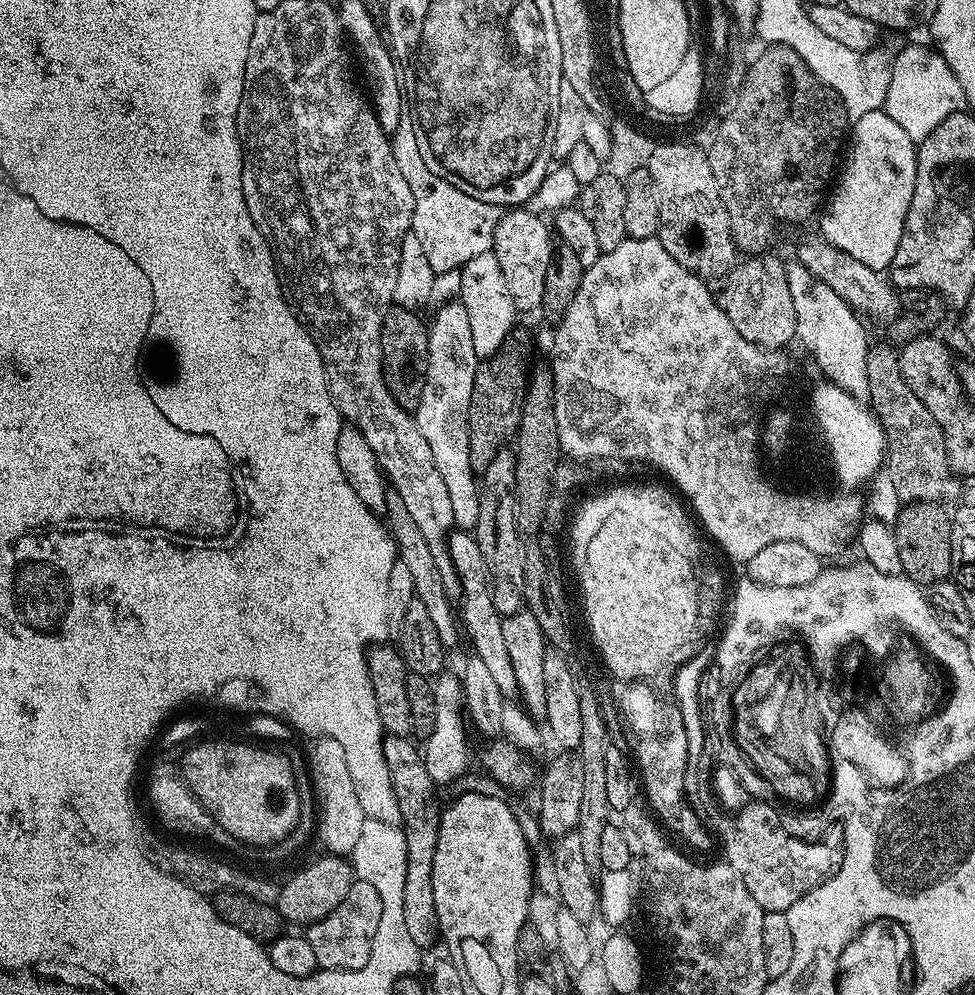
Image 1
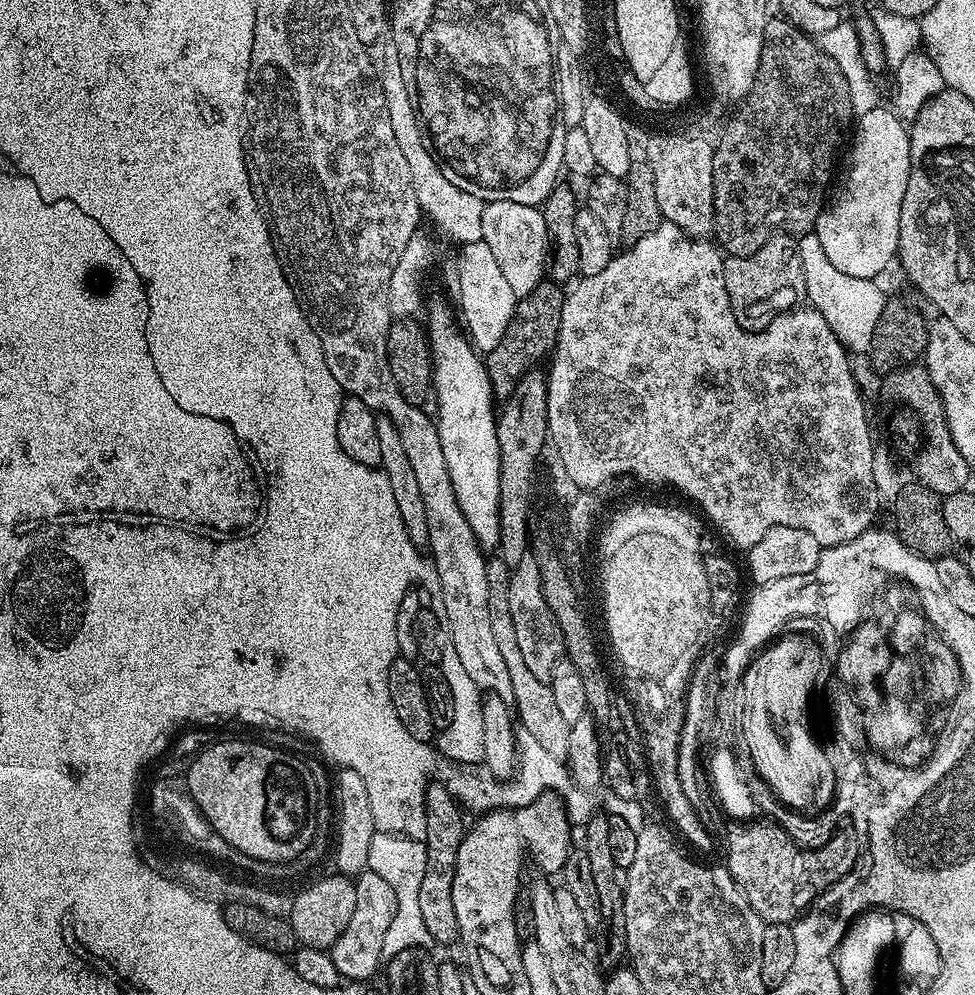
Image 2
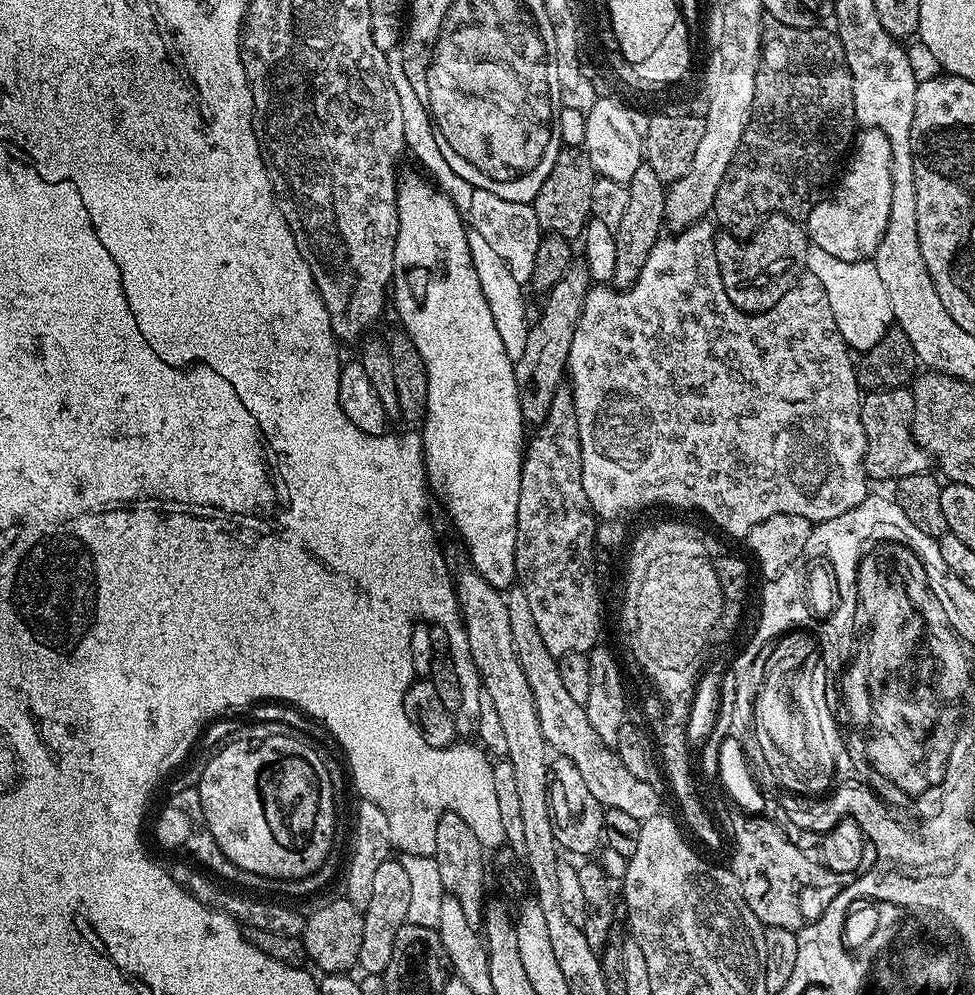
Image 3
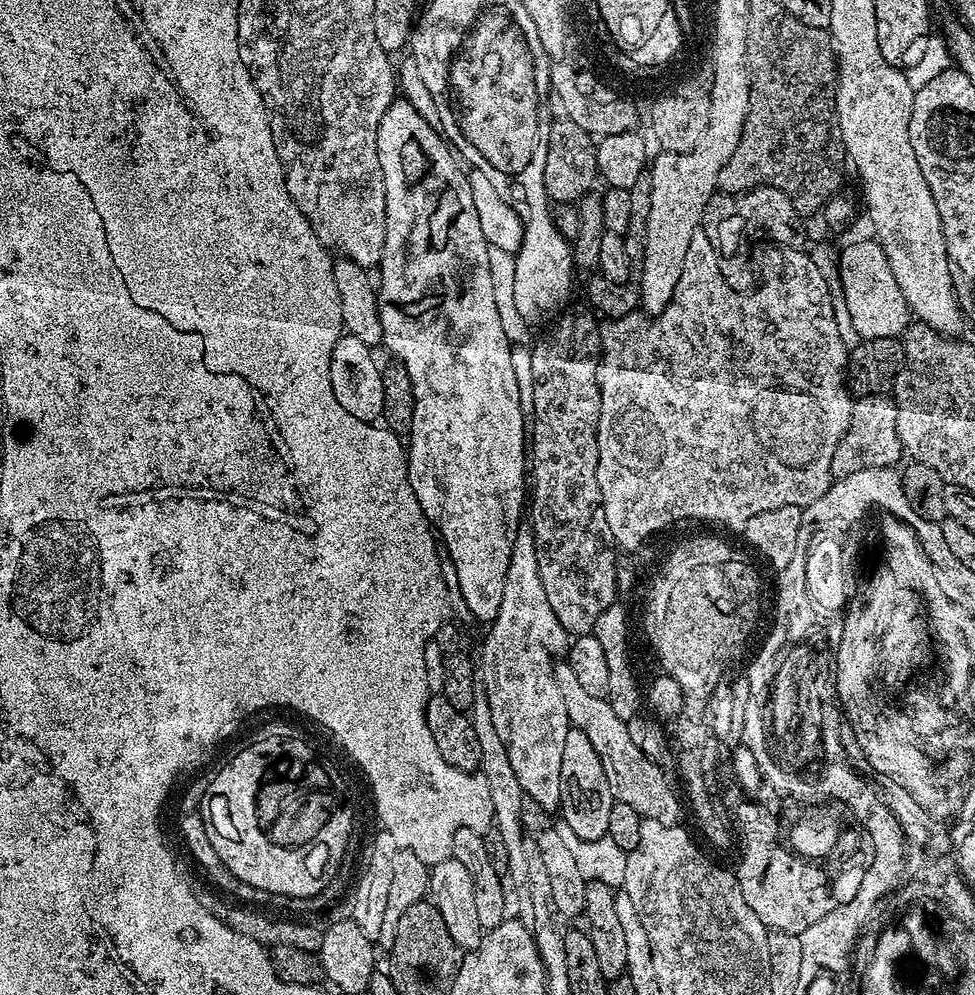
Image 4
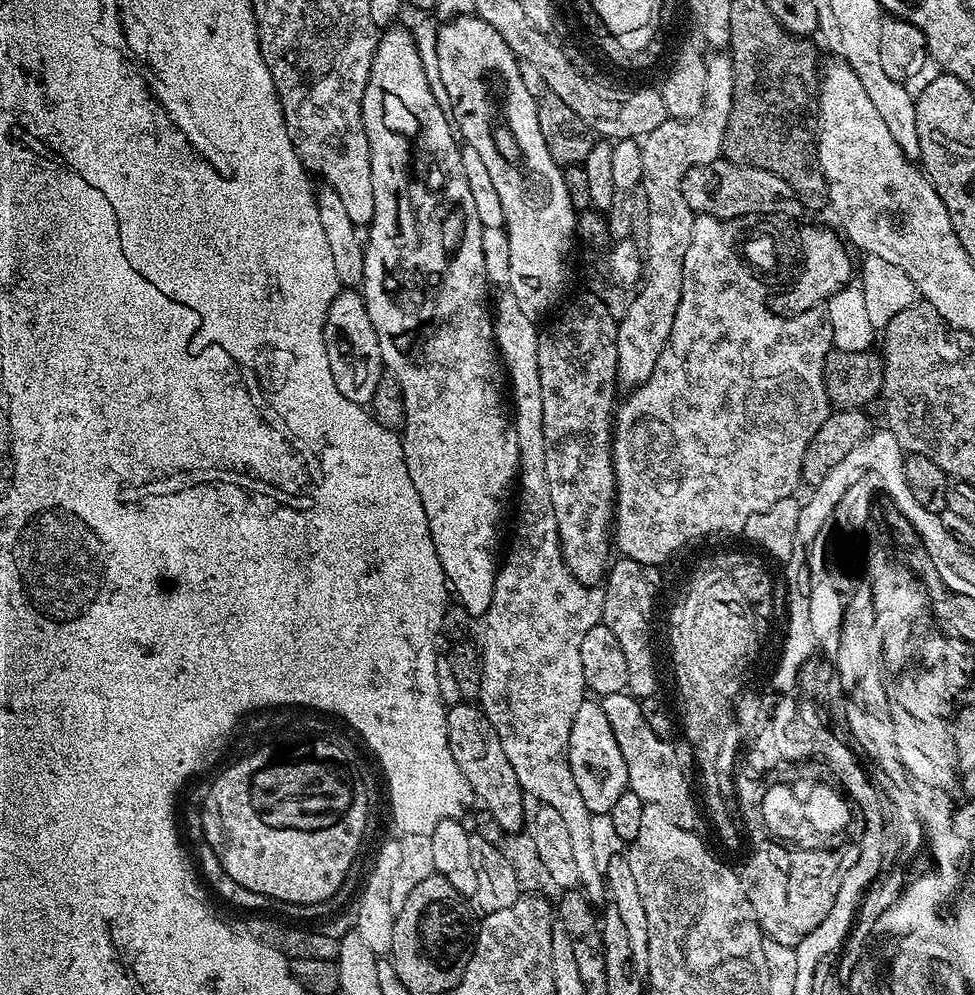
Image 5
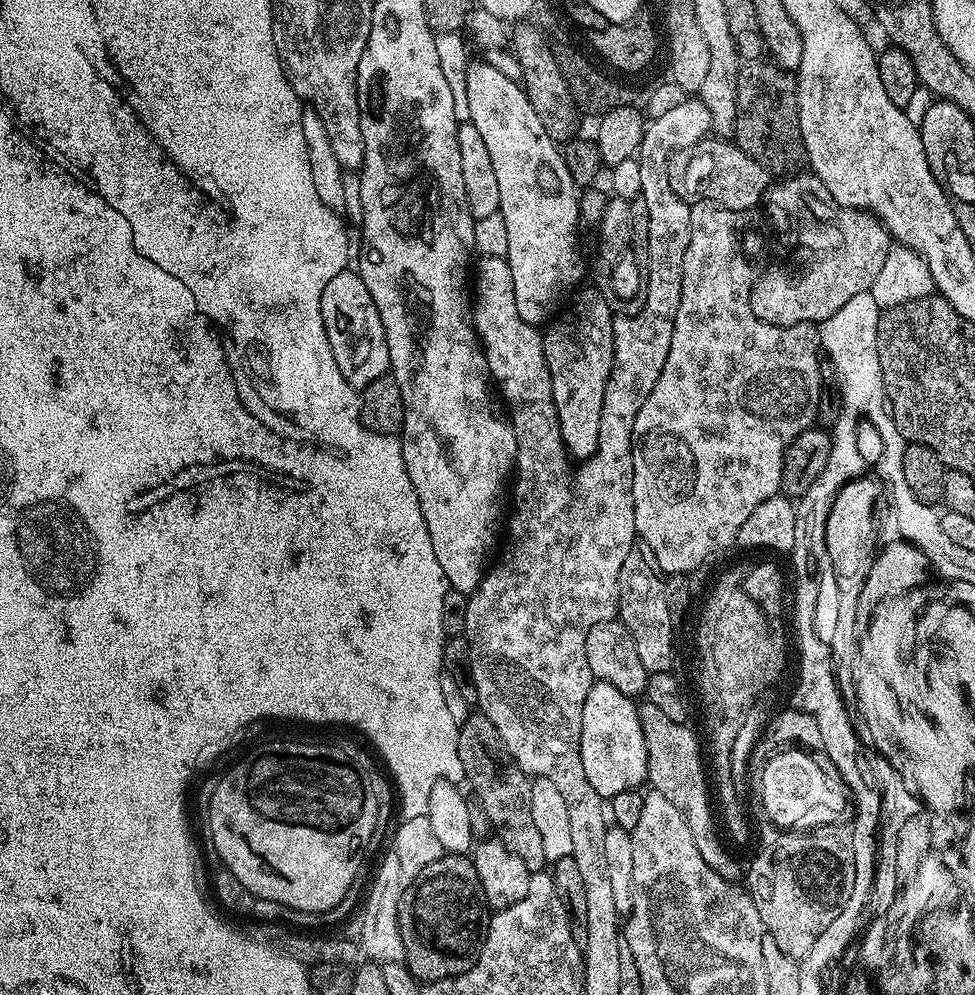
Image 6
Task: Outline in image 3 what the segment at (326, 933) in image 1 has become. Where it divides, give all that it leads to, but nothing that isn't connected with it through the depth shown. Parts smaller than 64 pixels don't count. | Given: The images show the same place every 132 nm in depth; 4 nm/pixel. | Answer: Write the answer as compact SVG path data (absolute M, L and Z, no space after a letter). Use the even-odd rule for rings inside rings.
M396 858L384 860L378 870L374 870L374 887L370 893L370 902L362 909L362 950L358 950L356 959L359 971L369 976L383 974L386 966L390 966L394 954L394 937L407 921L410 903L409 875L404 865Z

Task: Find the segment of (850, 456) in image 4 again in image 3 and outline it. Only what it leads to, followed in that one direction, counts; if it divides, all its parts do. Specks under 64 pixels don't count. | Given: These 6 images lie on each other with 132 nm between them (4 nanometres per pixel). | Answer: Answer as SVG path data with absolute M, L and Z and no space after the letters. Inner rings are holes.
M908 388L867 393L860 402L860 417L862 430L866 434L864 468L873 481L895 482L910 474L929 471L930 457L921 450L912 433L914 398Z

